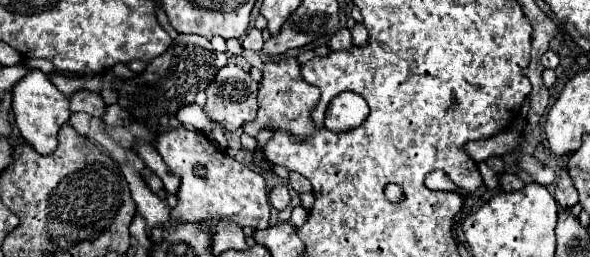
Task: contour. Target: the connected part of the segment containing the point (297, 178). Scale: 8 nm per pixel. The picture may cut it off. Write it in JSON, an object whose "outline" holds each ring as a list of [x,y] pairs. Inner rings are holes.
{"outline":[[[291,172],[289,174],[289,186],[295,190],[295,192],[311,192],[311,182],[307,182],[307,178],[303,178],[301,174],[297,172]]]}

